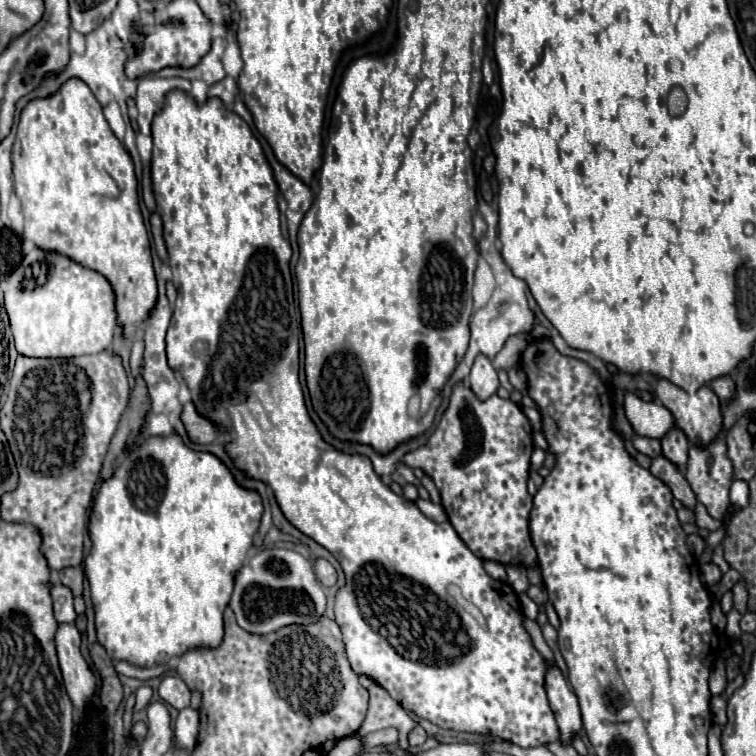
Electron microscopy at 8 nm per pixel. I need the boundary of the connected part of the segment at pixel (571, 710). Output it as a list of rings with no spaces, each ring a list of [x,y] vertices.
[[[547,662],[545,672],[545,692],[549,698],[549,706],[555,714],[555,720],[561,730],[561,740],[571,742],[571,736],[579,734],[581,730],[581,712],[579,702],[573,690],[569,688],[563,672]]]

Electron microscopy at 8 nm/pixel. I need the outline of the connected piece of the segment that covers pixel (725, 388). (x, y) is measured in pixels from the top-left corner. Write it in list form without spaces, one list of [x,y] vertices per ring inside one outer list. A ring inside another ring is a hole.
[[[721,376],[721,378],[715,378],[711,384],[709,384],[715,394],[719,396],[719,400],[733,400],[735,398],[735,382],[731,380],[731,376]]]

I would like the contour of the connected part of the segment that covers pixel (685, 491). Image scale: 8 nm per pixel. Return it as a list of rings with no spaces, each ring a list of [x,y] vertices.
[[[659,456],[659,458],[653,460],[653,466],[651,466],[649,470],[651,470],[653,476],[661,478],[661,480],[671,488],[671,492],[673,492],[673,496],[675,496],[677,500],[681,500],[681,502],[683,502],[687,508],[691,508],[691,510],[695,508],[695,504],[697,504],[695,494],[693,494],[691,486],[687,484],[685,474],[683,474],[675,464],[671,464],[665,456]]]

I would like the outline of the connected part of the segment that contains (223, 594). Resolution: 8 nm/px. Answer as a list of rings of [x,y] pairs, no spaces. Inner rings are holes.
[[[169,434],[169,436],[149,436],[139,444],[139,450],[129,450],[121,464],[115,468],[113,476],[105,482],[101,482],[97,496],[91,506],[89,514],[89,524],[87,532],[91,538],[91,552],[85,558],[85,576],[89,582],[89,596],[91,604],[95,610],[95,630],[97,630],[97,640],[99,644],[107,650],[111,660],[125,660],[133,666],[143,666],[151,668],[157,664],[167,664],[169,658],[173,656],[183,656],[187,650],[197,648],[197,646],[207,646],[215,648],[223,640],[223,610],[229,604],[233,586],[235,586],[235,572],[243,566],[247,558],[247,550],[253,544],[253,536],[259,528],[263,514],[263,504],[261,496],[255,490],[245,490],[237,484],[235,476],[231,470],[213,454],[209,452],[195,452],[189,446],[183,444],[179,434]]]

